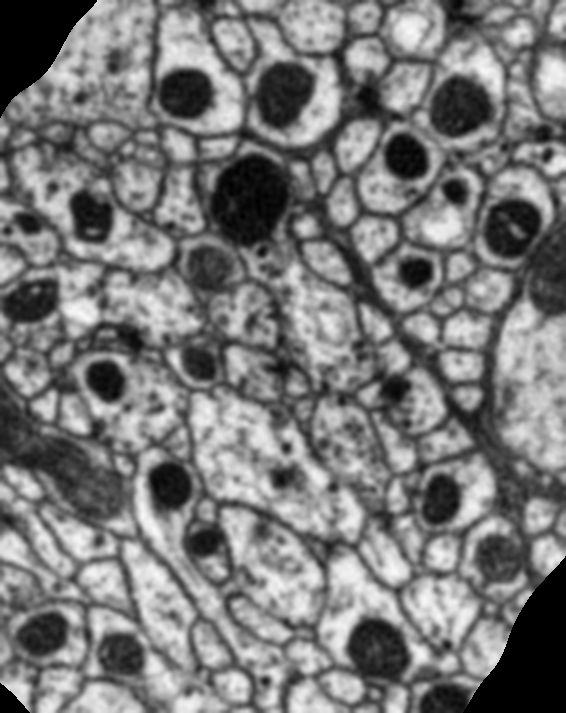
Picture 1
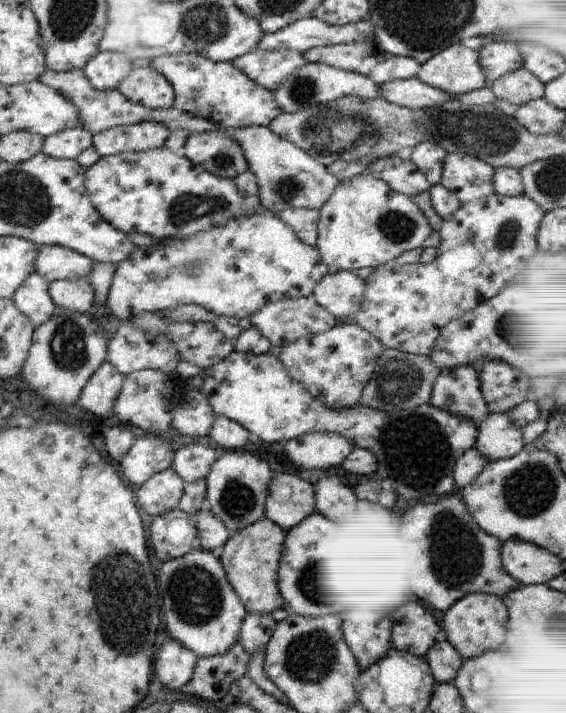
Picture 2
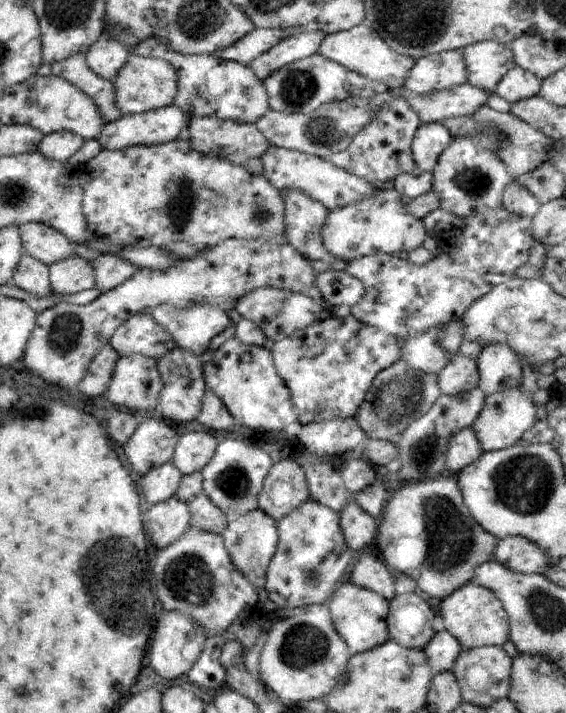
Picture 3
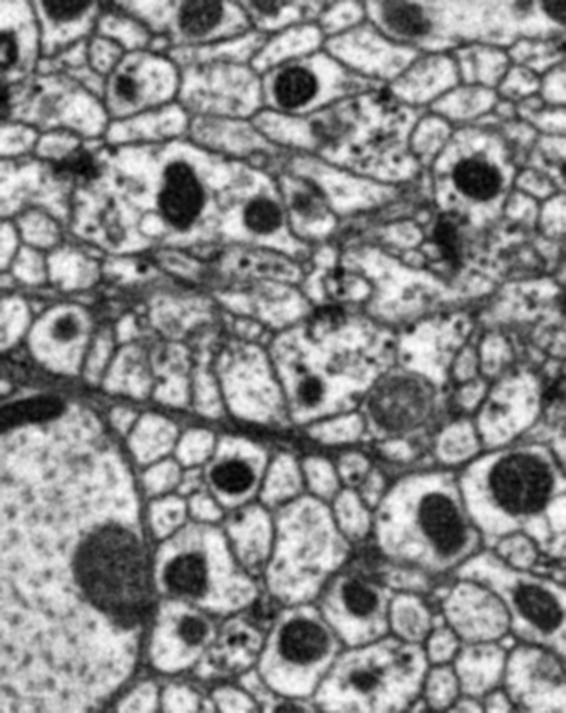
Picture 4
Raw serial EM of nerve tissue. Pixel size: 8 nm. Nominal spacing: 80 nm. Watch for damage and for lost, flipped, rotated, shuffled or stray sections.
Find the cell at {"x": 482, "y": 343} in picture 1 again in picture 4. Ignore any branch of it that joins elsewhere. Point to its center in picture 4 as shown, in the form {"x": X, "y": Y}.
{"x": 161, "y": 478}

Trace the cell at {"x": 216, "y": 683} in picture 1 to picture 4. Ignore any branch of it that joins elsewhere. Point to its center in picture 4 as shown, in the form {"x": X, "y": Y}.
{"x": 103, "y": 54}

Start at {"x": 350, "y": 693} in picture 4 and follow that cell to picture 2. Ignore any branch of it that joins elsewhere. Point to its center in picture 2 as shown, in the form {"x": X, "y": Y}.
{"x": 395, "y": 691}

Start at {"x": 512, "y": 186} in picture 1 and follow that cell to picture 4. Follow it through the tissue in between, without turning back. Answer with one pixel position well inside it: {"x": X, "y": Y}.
{"x": 197, "y": 564}

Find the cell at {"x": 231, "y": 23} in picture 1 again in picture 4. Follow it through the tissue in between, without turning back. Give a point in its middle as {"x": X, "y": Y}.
{"x": 517, "y": 551}

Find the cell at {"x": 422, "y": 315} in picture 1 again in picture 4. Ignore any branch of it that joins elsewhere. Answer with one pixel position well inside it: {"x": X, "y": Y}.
{"x": 193, "y": 447}

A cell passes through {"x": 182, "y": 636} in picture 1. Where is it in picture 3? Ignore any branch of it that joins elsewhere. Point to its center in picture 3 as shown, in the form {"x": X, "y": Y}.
{"x": 206, "y": 86}

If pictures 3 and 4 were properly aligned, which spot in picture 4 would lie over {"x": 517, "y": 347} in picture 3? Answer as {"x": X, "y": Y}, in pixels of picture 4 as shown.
{"x": 517, "y": 347}

